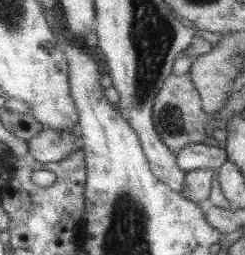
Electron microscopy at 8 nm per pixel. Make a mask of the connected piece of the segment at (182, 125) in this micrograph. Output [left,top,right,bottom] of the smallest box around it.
[154,73,206,155]

